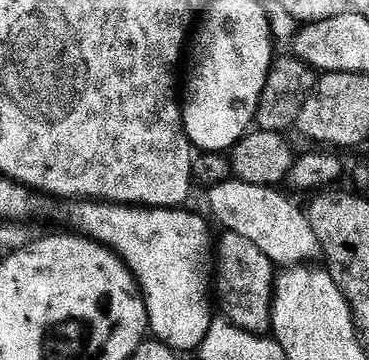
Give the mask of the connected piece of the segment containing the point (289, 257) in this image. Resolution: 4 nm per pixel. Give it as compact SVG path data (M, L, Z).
M237 180L221 182L209 187L209 217L222 225L221 229L228 233L236 233L252 240L264 256L278 268L289 268L313 263L320 251L316 232L312 232L310 221L306 219L306 211L297 206L290 198L282 195L281 189L260 184L244 184Z

